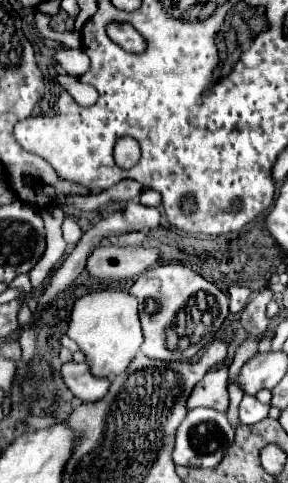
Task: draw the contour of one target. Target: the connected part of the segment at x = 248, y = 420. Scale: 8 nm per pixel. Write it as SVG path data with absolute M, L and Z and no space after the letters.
M243 395L241 407L239 407L239 415L241 415L243 425L255 425L261 419L265 419L267 413L269 413L269 405L263 405L253 395Z

